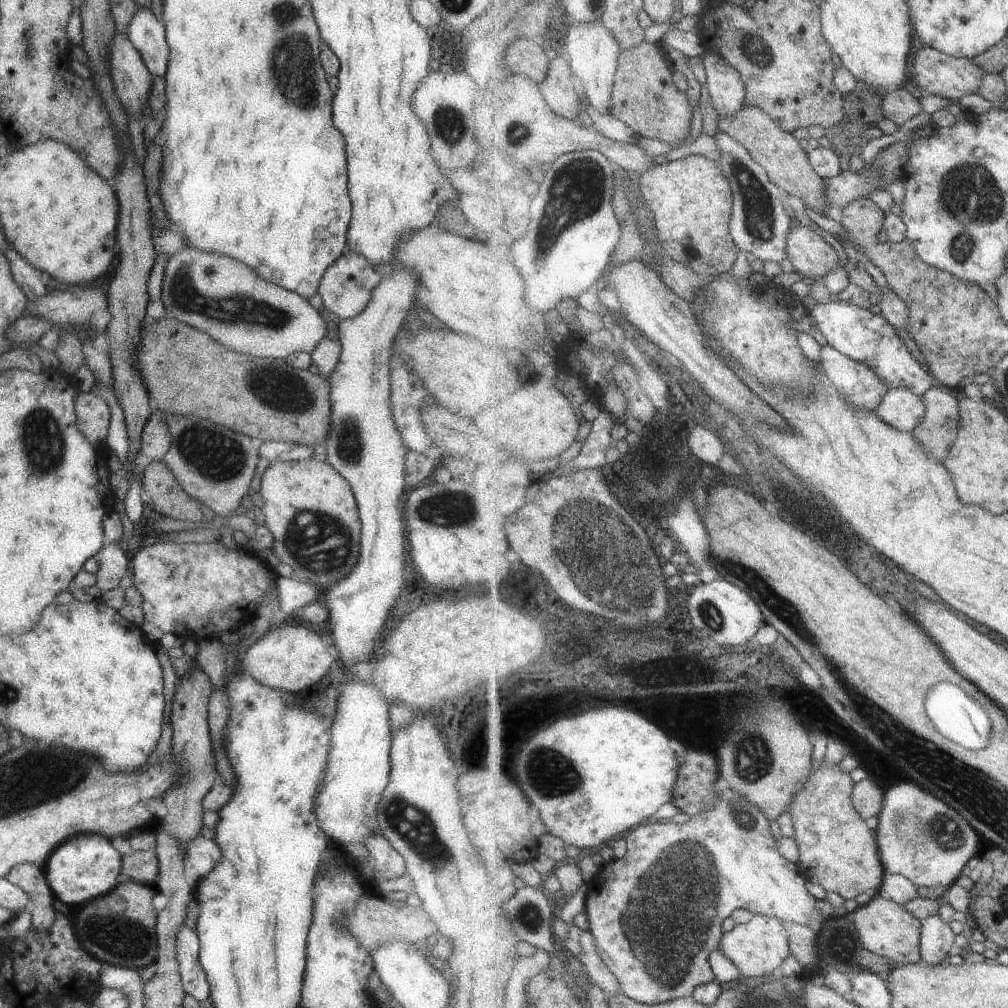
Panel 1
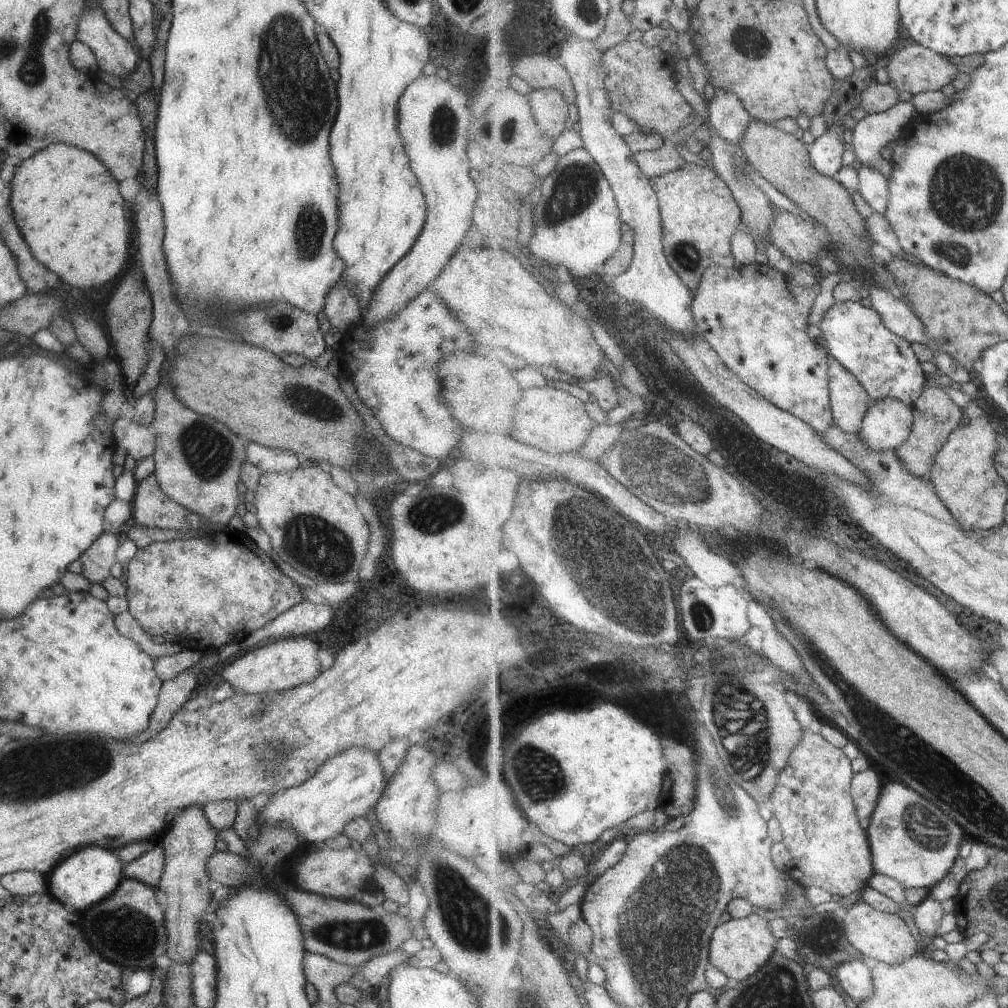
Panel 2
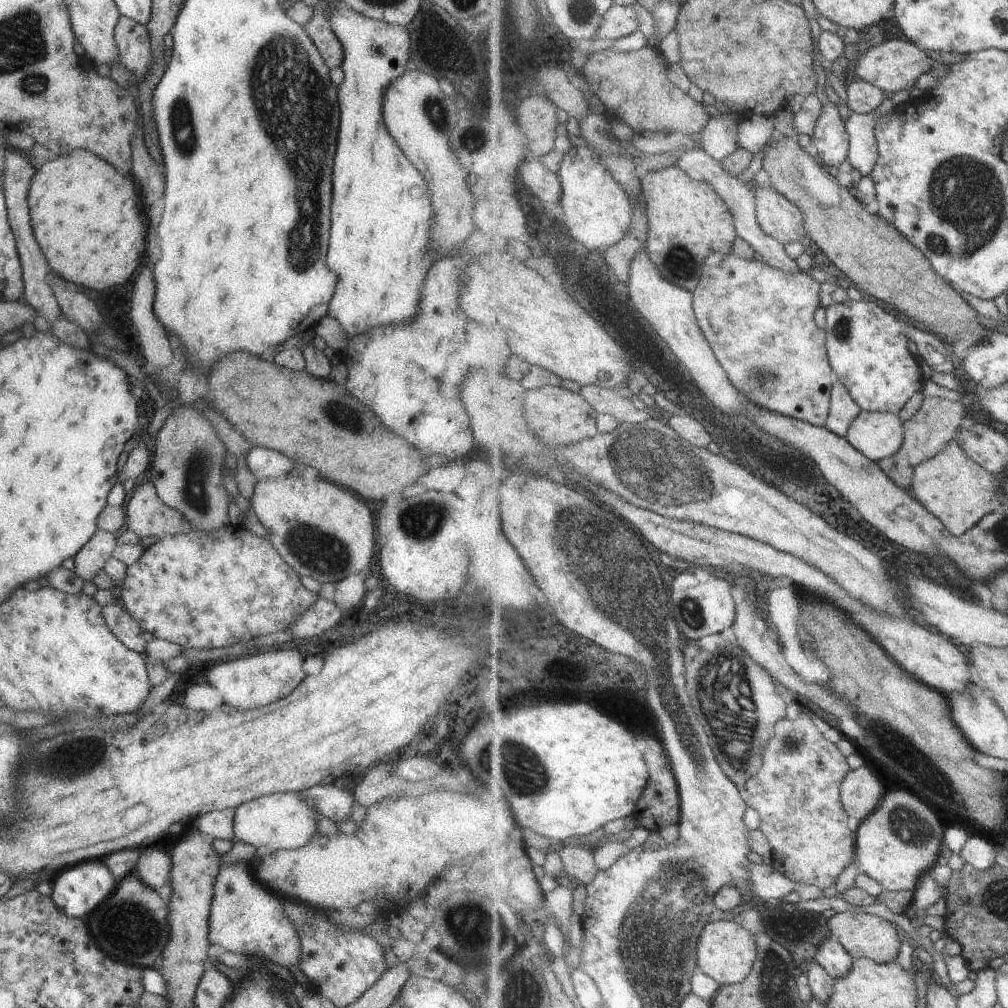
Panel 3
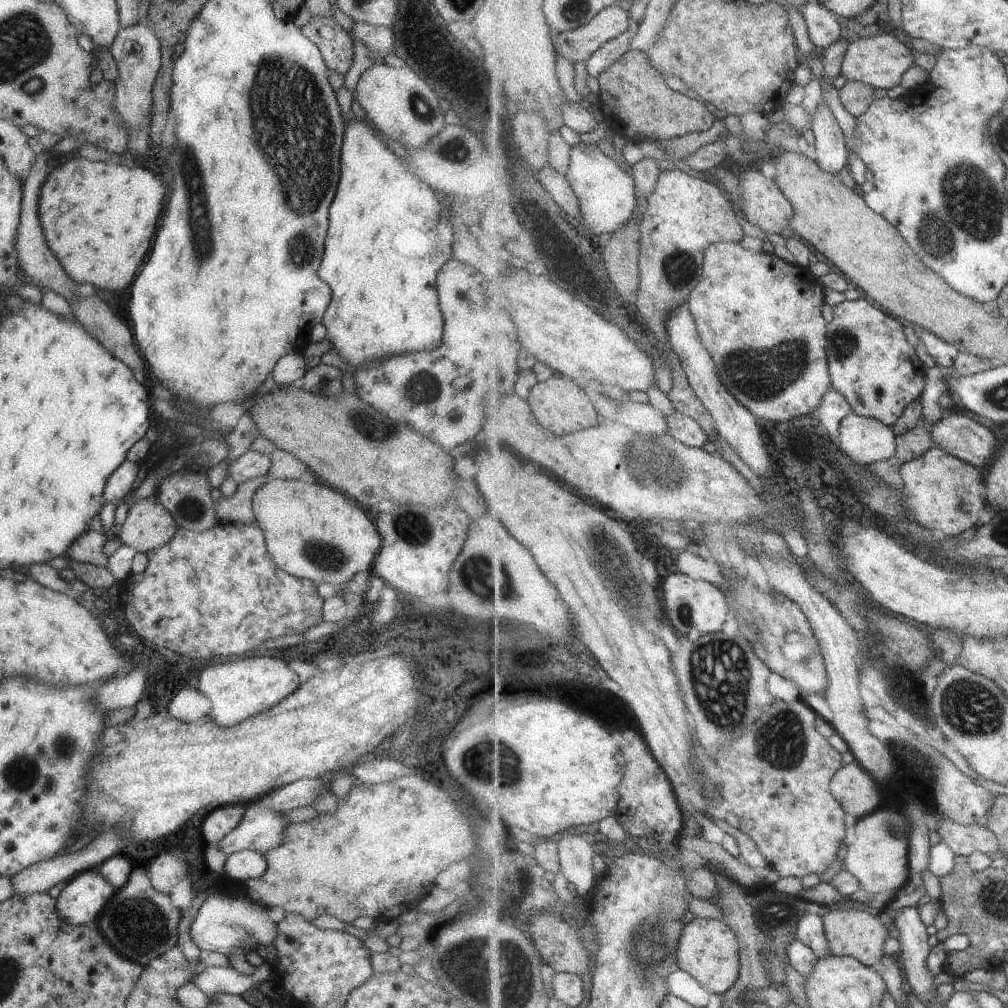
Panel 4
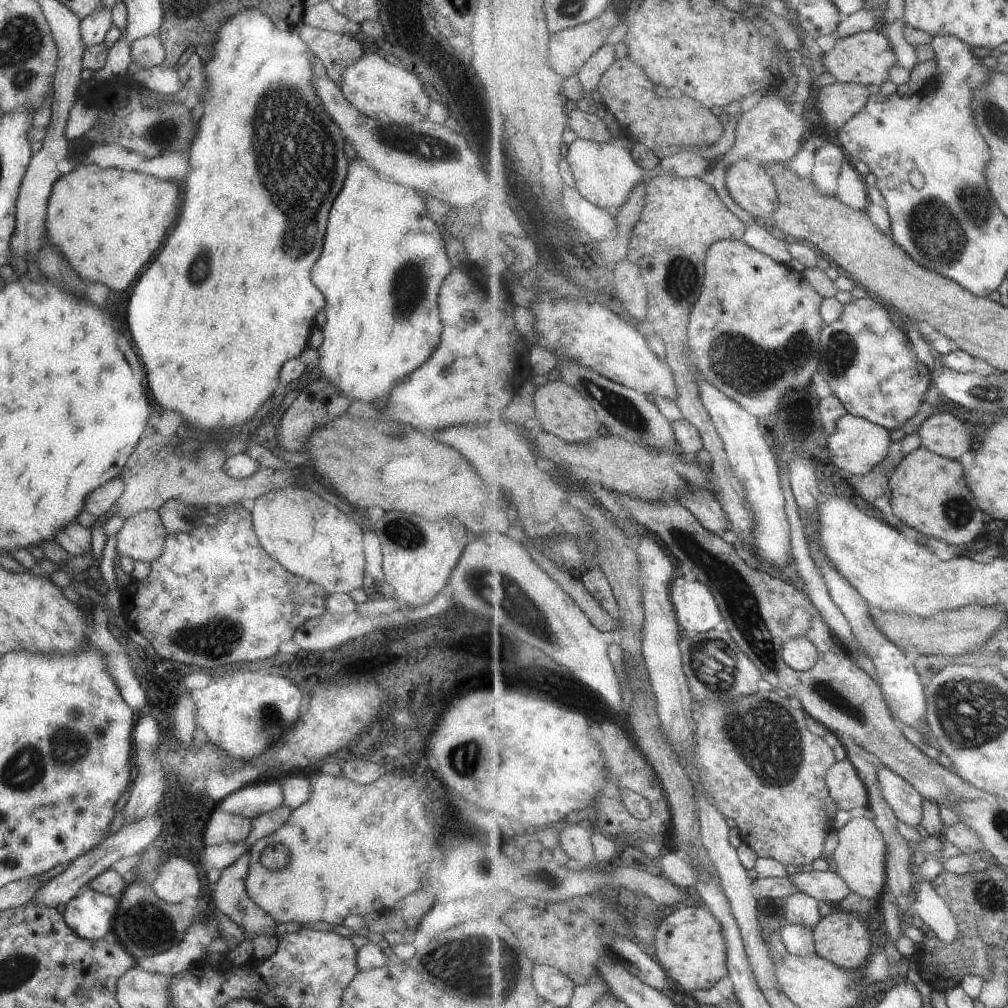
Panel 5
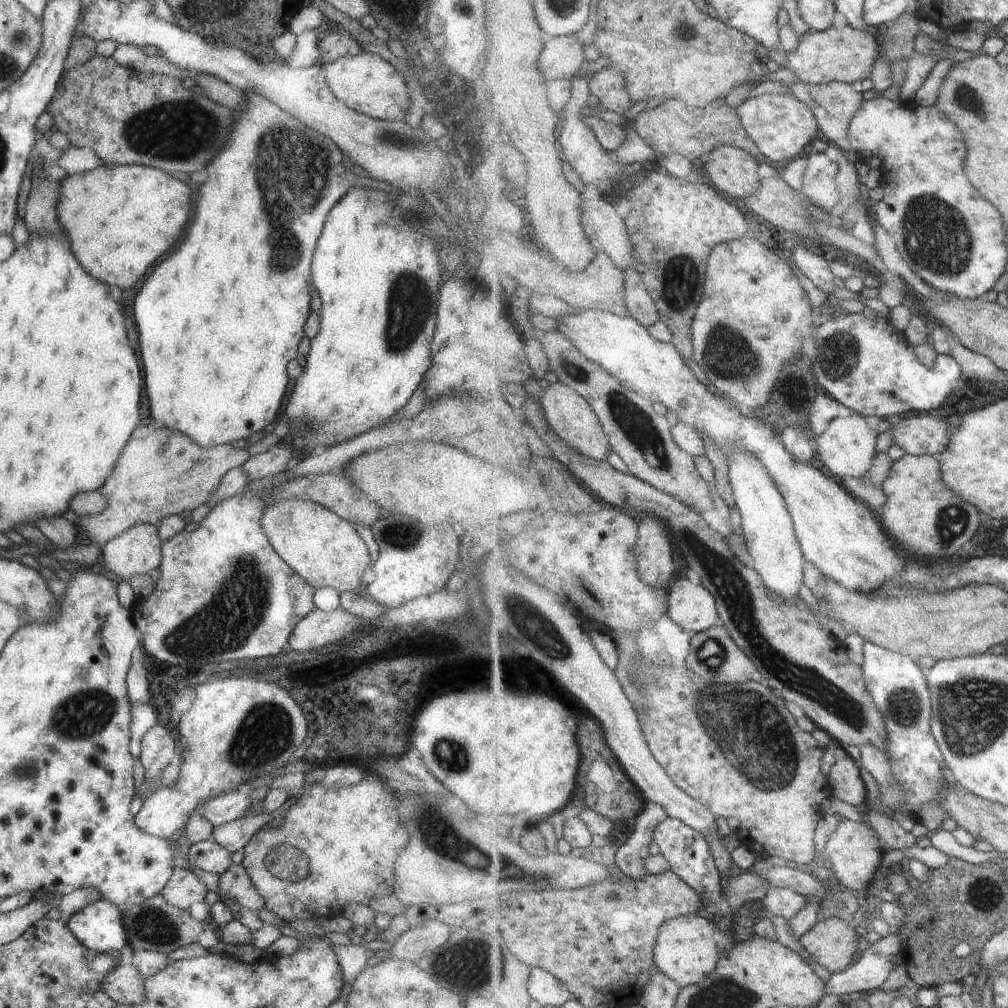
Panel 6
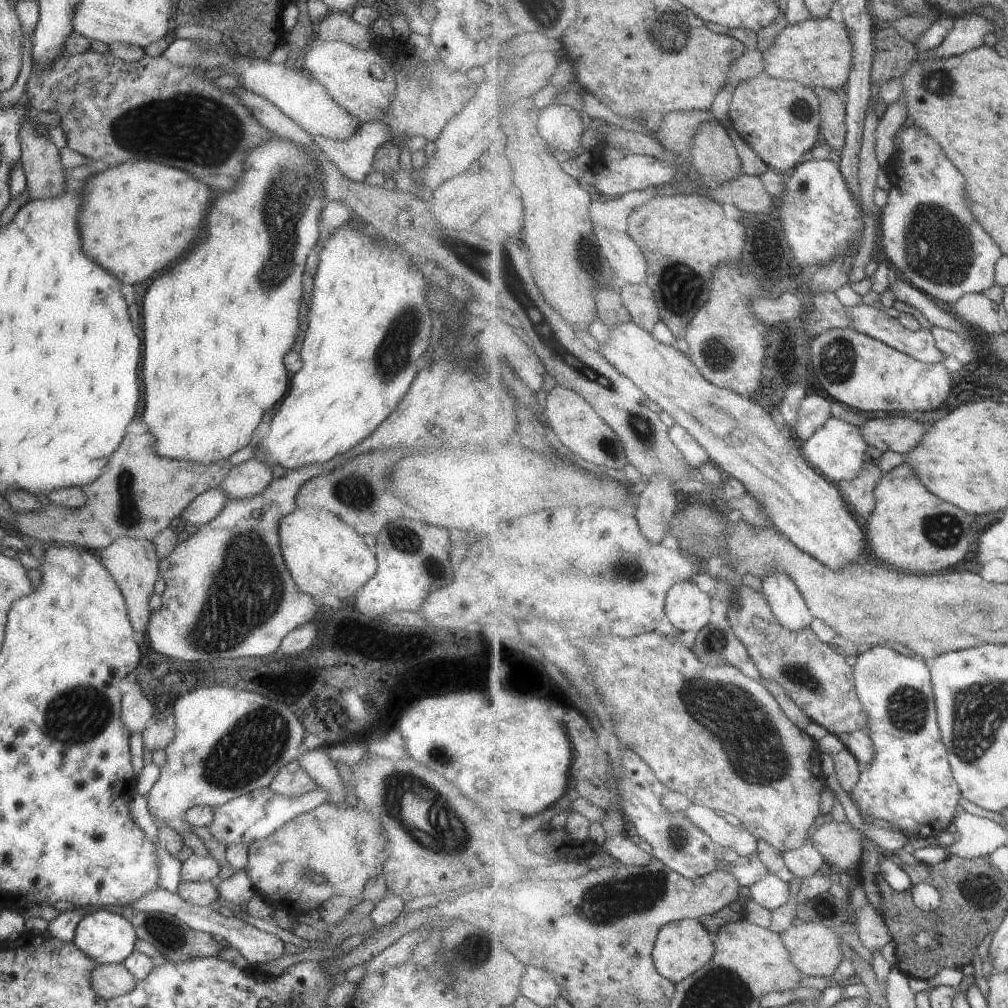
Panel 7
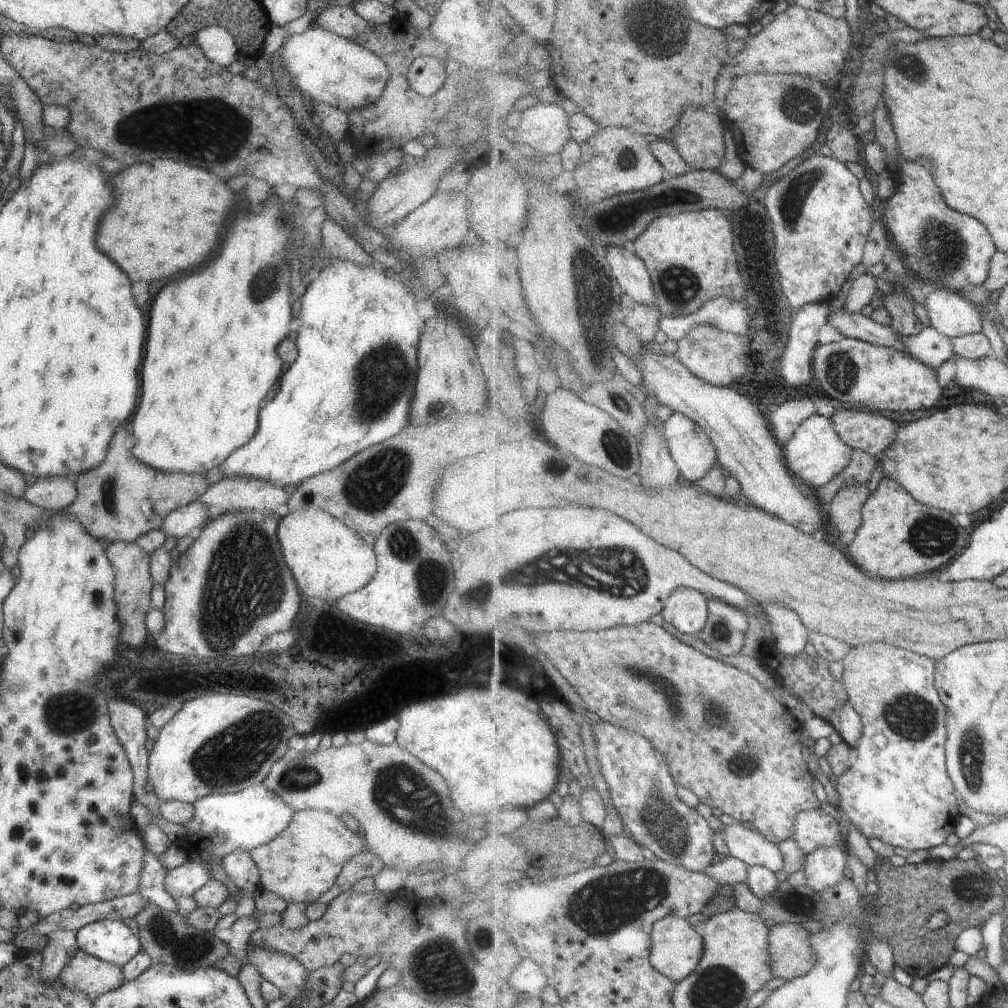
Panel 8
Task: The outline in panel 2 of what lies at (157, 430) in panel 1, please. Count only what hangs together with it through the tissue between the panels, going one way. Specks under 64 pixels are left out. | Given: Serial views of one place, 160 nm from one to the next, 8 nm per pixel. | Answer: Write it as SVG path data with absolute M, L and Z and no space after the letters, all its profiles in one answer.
M118 417L113 423L112 436L117 445L125 449L135 463L154 452L153 432L149 427L138 424L135 417Z

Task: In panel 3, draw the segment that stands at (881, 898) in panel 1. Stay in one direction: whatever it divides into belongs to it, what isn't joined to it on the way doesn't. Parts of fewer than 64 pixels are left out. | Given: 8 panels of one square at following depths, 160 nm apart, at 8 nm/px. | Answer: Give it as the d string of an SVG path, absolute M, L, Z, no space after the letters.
M844 911L828 919L833 936L837 937L845 950L855 959L866 958L879 964L892 963L899 956L903 933L896 925L875 914Z

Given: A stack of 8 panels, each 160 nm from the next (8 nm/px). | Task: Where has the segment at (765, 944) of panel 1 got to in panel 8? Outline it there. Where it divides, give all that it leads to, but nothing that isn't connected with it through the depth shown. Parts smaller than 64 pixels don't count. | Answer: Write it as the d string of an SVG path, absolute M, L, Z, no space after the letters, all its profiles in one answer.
M669 915L654 924L652 932L652 956L653 966L668 976L671 980L684 981L692 975L704 957L705 943L699 927L689 924L686 919Z

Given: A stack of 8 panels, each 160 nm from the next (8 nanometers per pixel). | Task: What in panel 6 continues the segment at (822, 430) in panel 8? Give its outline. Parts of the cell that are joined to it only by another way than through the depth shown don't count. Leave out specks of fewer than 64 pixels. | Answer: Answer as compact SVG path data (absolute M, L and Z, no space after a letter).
M853 413L848 417L837 417L830 422L830 428L816 438L815 461L839 478L862 477L868 474L877 454L877 436L873 420Z

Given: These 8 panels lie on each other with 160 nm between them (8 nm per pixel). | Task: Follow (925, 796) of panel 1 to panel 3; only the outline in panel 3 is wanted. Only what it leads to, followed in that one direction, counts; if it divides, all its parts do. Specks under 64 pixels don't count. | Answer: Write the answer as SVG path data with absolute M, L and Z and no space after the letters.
M888 790L880 805L861 821L856 832L859 870L879 881L887 891L915 891L920 878L939 860L947 821L931 805L909 790Z

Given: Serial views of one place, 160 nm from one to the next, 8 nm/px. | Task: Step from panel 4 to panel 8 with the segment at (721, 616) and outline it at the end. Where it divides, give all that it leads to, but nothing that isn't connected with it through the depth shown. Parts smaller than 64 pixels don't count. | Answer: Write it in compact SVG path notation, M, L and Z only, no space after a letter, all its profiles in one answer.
M678 588L669 595L663 618L685 634L699 634L708 623L708 600L691 588Z

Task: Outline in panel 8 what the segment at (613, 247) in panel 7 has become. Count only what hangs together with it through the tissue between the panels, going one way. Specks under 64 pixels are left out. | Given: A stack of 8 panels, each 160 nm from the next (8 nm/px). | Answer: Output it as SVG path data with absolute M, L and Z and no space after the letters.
M621 246L609 247L609 264L621 288L640 303L655 303L654 284L647 265Z

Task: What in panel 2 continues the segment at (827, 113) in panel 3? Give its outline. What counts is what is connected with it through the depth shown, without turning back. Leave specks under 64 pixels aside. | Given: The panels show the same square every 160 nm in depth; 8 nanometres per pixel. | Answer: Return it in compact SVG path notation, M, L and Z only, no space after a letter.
M827 132L825 136L817 138L815 145L809 145L809 155L813 166L826 176L834 177L843 168L843 150L849 148L842 140L842 136L837 136L834 132Z

